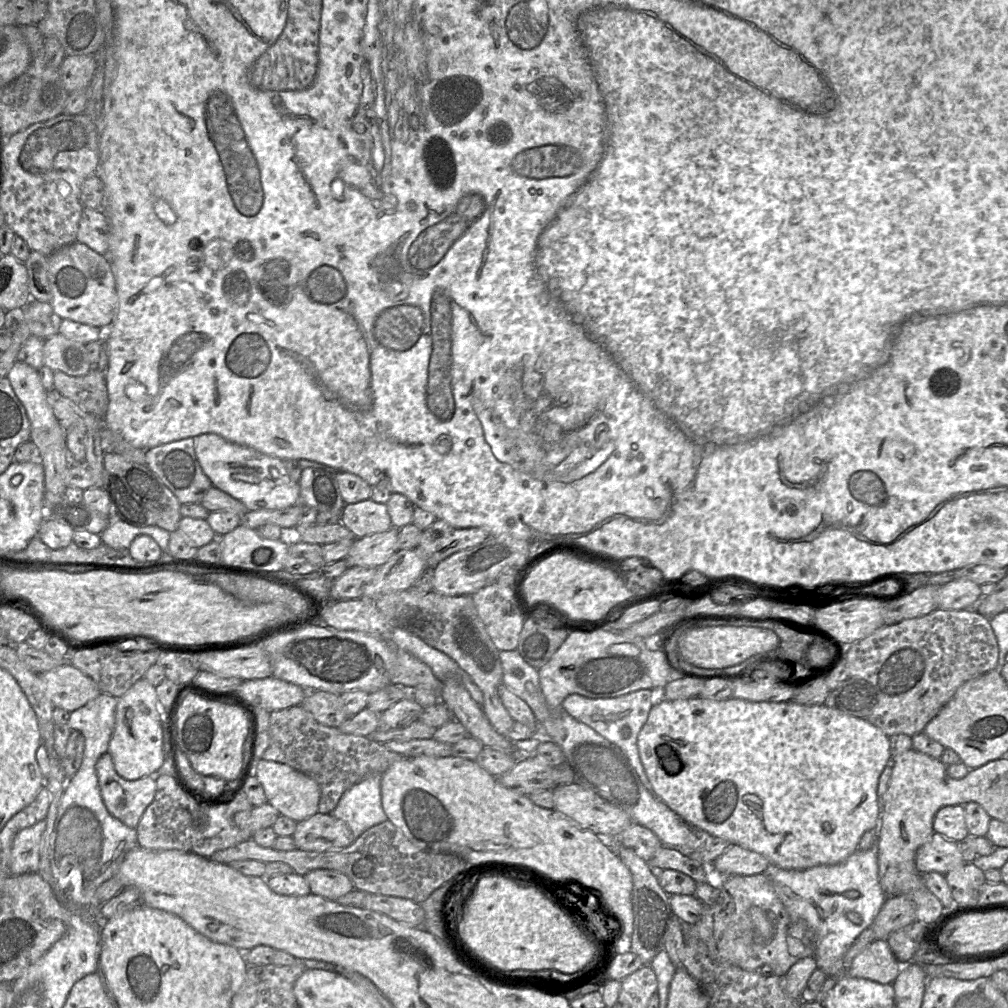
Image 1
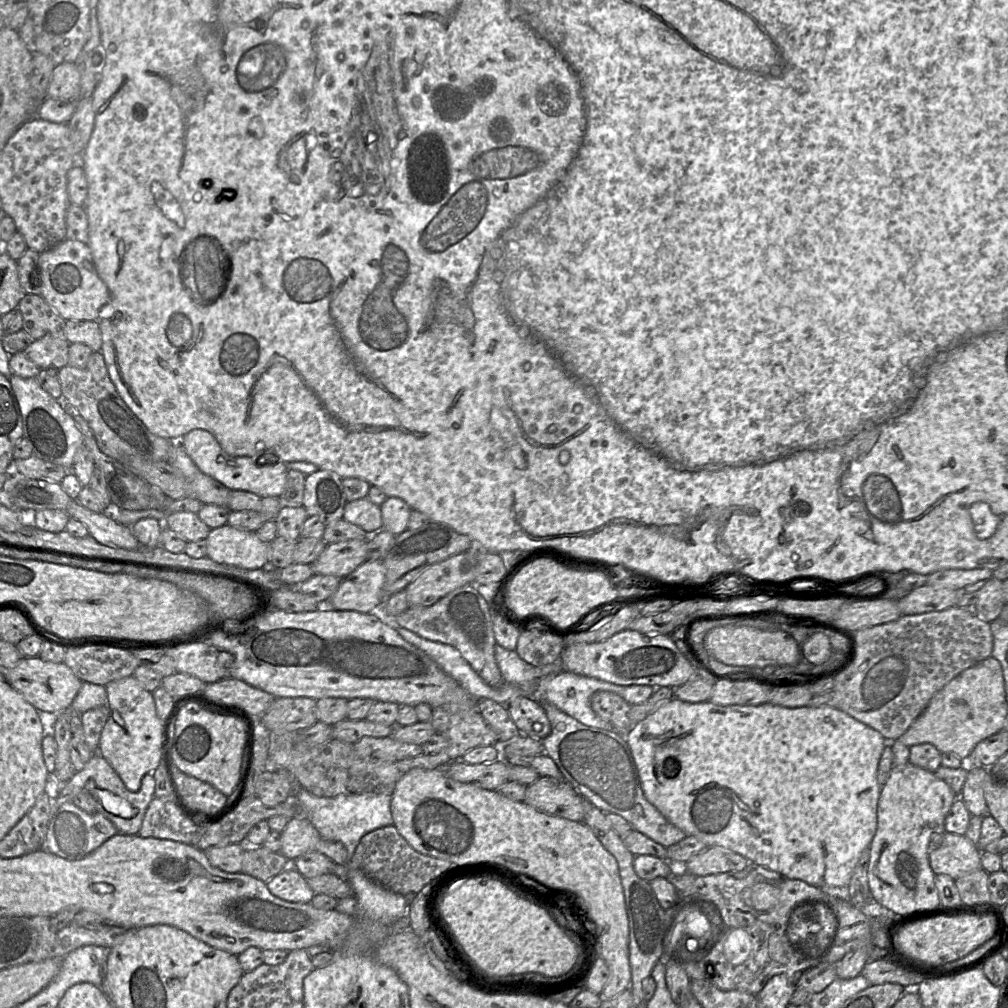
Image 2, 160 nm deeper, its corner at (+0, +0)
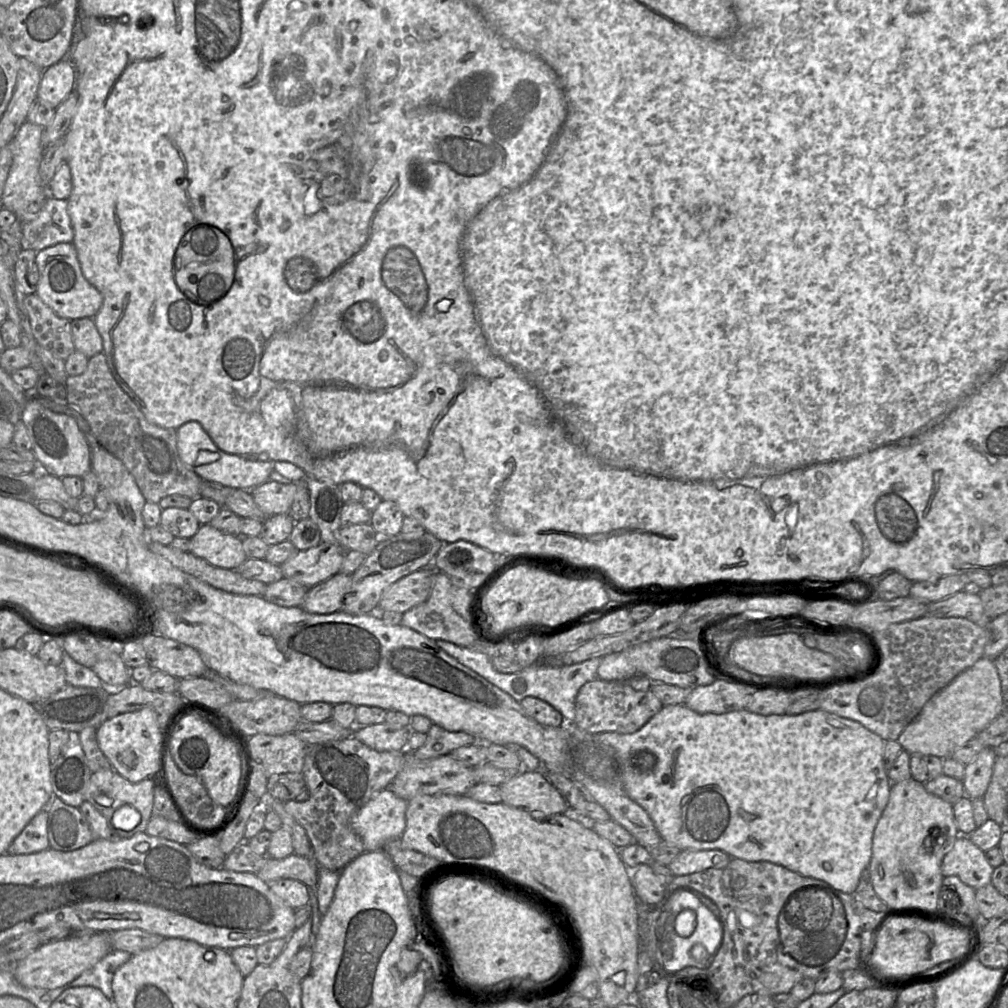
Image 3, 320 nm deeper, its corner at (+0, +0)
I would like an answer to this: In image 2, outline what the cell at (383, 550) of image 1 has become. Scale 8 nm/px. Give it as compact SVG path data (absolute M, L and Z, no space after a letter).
M368 538L328 544L311 564L314 574L344 578L367 561Z

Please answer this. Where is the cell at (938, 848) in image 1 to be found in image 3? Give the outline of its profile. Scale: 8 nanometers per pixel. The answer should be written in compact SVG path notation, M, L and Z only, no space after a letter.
M960 835L953 848L944 856L941 865L944 877L957 876L974 889L991 883L994 868L986 859L985 852L966 835Z

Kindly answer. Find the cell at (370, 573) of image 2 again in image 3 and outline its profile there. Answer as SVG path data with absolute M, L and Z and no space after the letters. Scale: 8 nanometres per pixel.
M338 573L308 589L300 606L312 614L334 613L342 609L343 600L350 590L351 575Z

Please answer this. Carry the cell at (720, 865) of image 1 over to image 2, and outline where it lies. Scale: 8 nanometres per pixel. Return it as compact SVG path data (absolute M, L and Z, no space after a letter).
M722 846L707 847L687 862L687 872L694 876L707 876L725 872L741 871L749 860L744 856Z

